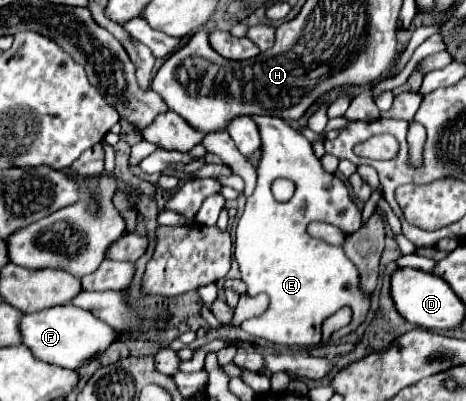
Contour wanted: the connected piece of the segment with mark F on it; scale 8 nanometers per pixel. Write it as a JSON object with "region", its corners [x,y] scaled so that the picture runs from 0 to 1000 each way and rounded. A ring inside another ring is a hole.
{"region":[[[150,756],[52,786],[43,825],[52,840],[52,860],[64,865],[64,875],[82,895],[142,920],[172,920],[189,910],[210,885],[219,885],[240,855],[253,850],[253,830],[236,810],[202,791],[202,781]]]}

